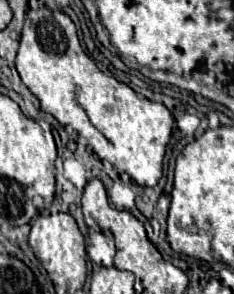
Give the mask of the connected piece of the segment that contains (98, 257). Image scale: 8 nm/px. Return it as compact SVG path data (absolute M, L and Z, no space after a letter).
M89 232L86 251L94 264L112 266L116 248L114 248L114 240L112 240L110 234L104 234L104 232Z

